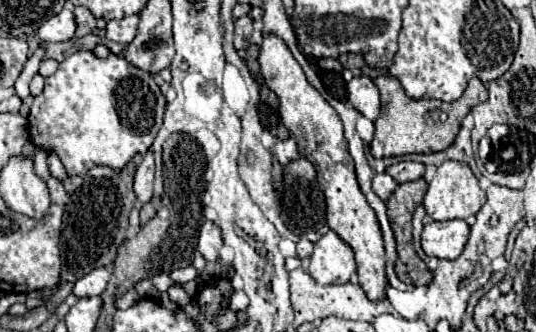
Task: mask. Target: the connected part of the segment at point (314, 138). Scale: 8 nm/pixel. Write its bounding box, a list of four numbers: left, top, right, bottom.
[259,33,385,299]

